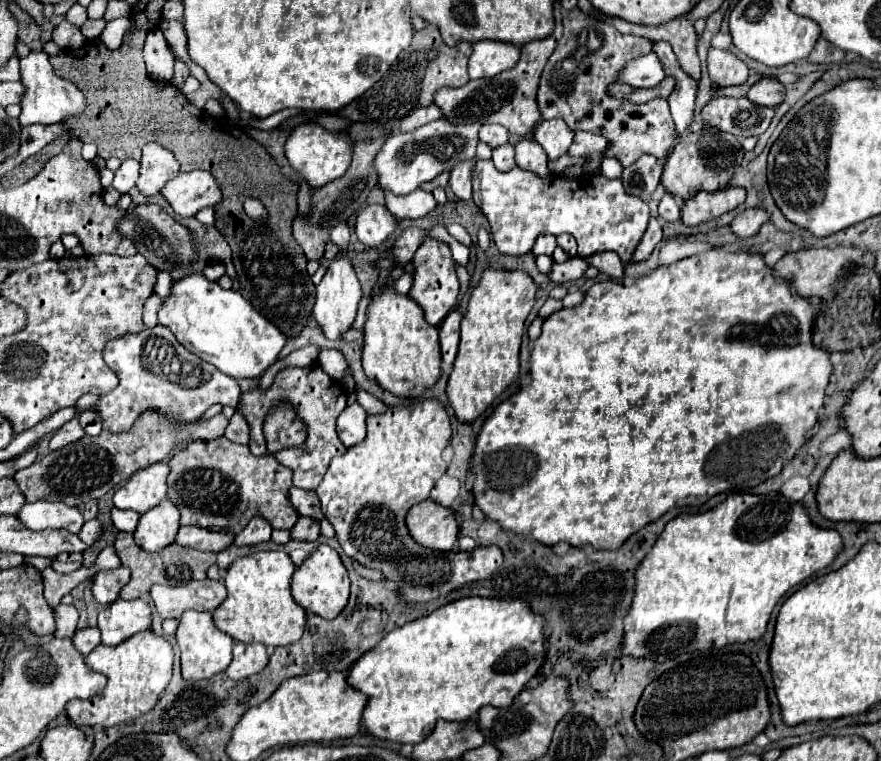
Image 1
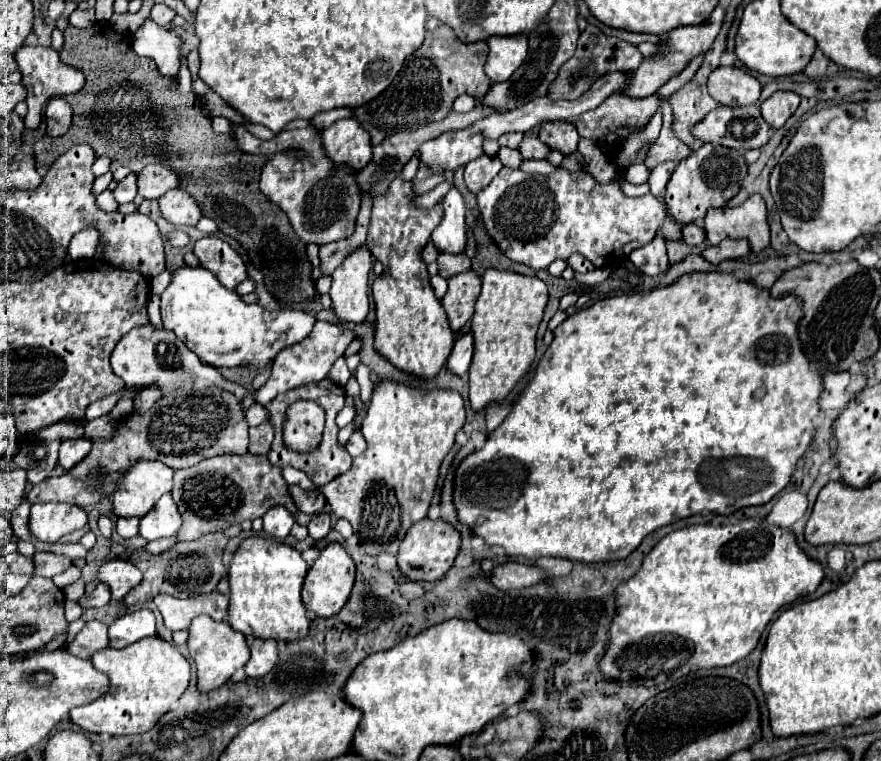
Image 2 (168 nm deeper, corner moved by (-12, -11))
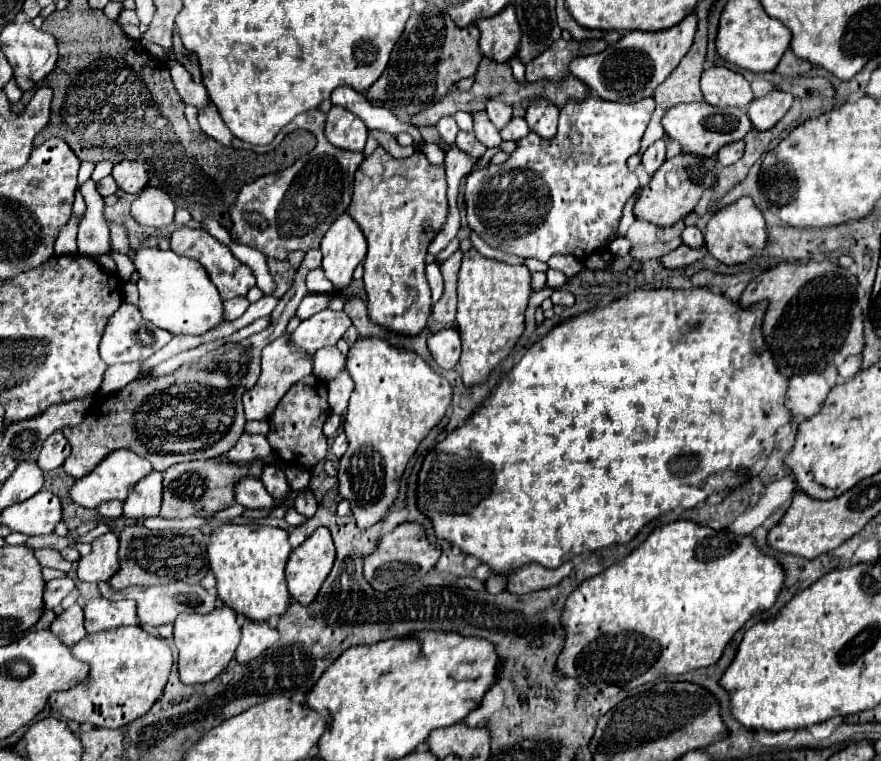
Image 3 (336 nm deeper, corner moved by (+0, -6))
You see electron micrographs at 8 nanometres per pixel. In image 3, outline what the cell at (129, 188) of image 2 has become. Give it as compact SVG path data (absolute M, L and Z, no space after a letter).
M108 175L108 177L104 177L100 183L98 183L98 193L102 195L102 197L108 197L108 195L114 195L118 191L118 185L116 185L116 181L112 179L112 175Z

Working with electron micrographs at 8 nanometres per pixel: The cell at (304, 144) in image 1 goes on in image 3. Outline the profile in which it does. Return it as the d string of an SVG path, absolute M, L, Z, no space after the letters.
M332 107L326 115L326 125L324 125L324 135L326 139L346 151L362 151L366 145L368 129L366 125L352 115L350 111L342 107Z

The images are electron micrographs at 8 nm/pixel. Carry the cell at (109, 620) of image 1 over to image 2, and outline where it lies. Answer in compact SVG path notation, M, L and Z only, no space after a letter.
M138 608L108 624L108 640L112 648L126 648L140 638L156 634L156 618L152 610Z

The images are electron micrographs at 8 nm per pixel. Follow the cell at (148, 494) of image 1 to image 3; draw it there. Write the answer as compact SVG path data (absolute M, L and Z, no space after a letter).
M120 449L120 451L114 451L112 455L108 455L104 459L104 463L100 463L100 467L96 467L96 471L88 473L84 479L78 479L74 483L74 487L70 489L70 495L84 509L98 509L102 503L108 503L108 501L114 501L114 499L126 501L128 495L132 493L134 485L140 479L144 479L148 473L152 473L152 465L148 463L148 459L136 455L134 451Z

